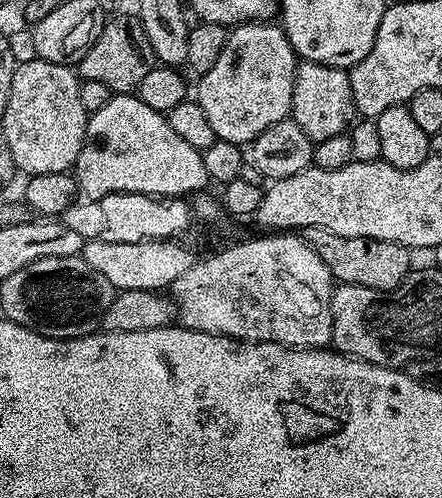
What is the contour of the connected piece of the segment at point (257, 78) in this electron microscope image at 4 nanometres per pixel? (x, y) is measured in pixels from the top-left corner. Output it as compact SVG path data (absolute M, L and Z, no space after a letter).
M274 21L242 23L227 34L216 65L198 80L196 101L212 124L215 139L249 145L268 125L291 118L294 71L299 60L285 31Z

